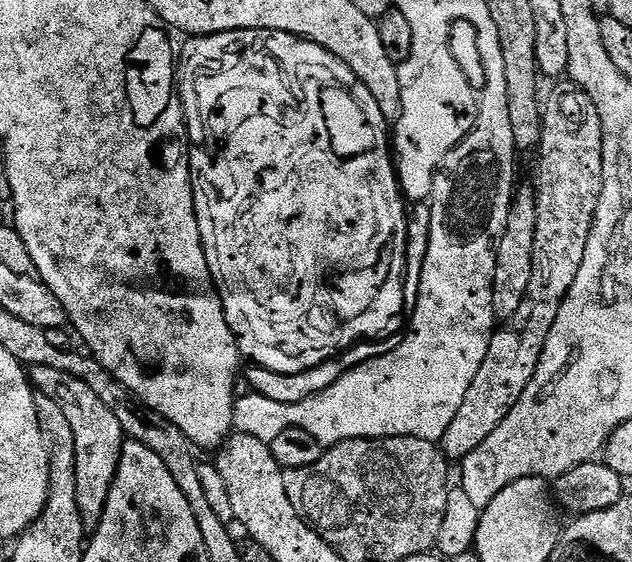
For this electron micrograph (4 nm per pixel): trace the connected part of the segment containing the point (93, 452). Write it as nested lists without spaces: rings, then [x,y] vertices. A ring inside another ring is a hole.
[[[58,375],[57,384],[61,388],[69,388],[68,392],[72,397],[79,401],[81,408],[69,408],[67,416],[69,422],[73,424],[73,412],[81,412],[81,424],[73,424],[75,428],[74,436],[77,436],[77,448],[79,448],[79,462],[87,462],[87,483],[81,486],[83,492],[76,497],[76,507],[78,513],[82,514],[85,521],[88,522],[86,531],[93,534],[101,532],[101,520],[105,520],[106,509],[109,509],[109,498],[112,496],[114,484],[117,482],[117,471],[119,470],[119,458],[122,454],[122,446],[125,441],[125,435],[122,430],[122,424],[118,418],[109,412],[105,412],[103,402],[99,402],[97,396],[93,395],[90,389],[73,376]],[[110,428],[113,431],[113,437],[110,438],[105,431]],[[85,432],[85,436],[81,436]]]

